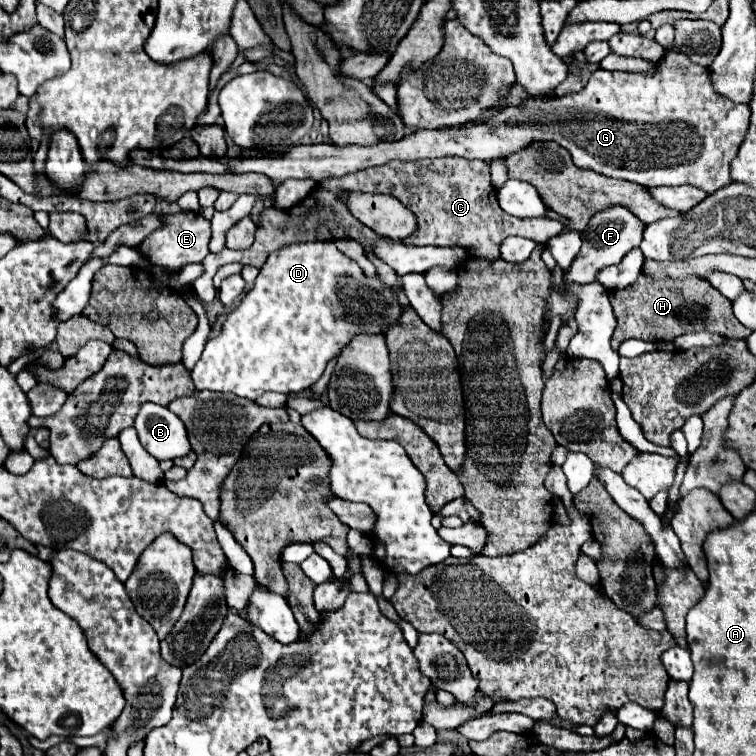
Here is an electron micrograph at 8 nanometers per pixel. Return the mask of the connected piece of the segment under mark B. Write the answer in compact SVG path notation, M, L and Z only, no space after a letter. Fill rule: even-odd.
M152 402L142 404L134 428L144 450L156 460L174 460L190 452L184 422L164 406Z

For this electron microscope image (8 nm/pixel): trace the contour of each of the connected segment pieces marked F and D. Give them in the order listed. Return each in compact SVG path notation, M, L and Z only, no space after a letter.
M608 206L606 210L602 212L596 212L586 230L582 232L582 248L578 252L578 258L574 260L574 268L570 268L570 274L566 274L564 282L566 280L574 280L574 282L580 282L580 284L588 284L588 282L594 282L594 276L600 268L604 266L612 266L612 264L618 264L632 248L638 248L640 242L642 242L642 236L644 236L644 230L646 230L646 224L642 220L638 220L628 208L624 206Z
M302 242L302 244L290 244L290 246L284 246L284 248L280 248L280 250L276 250L276 252L272 252L272 254L268 256L266 264L260 268L260 274L258 274L258 278L256 278L256 282L254 282L254 288L242 298L240 306L236 306L236 308L228 314L228 318L226 318L226 322L224 322L222 334L216 336L216 338L210 338L210 340L206 342L206 348L204 348L204 352L202 352L202 358L200 358L198 364L192 368L190 378L192 378L194 386L196 386L196 390L232 392L232 394L242 396L242 398L248 398L248 400L256 400L260 394L264 394L264 392L268 392L268 390L272 390L272 392L282 392L282 394L300 392L300 390L304 390L304 388L308 388L308 386L312 386L314 382L320 380L320 376L322 376L322 372L324 372L324 368L326 368L326 364L328 364L328 360L330 360L334 354L338 354L338 352L350 342L350 338L354 338L356 334L362 334L362 332L364 332L364 334L378 334L378 332L384 334L384 332L386 332L386 324L396 322L396 318L400 316L400 312L402 312L402 306L400 306L400 302L398 302L398 294L394 294L394 288L386 288L382 282L372 282L372 280L368 280L368 278L364 276L364 272L360 270L360 266L358 266L352 258L348 258L346 254L342 254L342 252L336 248L334 242Z

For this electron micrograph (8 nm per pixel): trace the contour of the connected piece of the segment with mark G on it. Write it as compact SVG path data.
M662 24L656 30L656 40L666 48L666 56L656 64L654 76L596 70L580 92L546 102L532 100L530 104L506 108L490 124L464 130L414 130L398 142L382 142L374 146L310 144L292 146L288 152L278 156L208 158L226 164L232 174L260 172L270 176L276 184L290 178L310 178L320 182L330 176L344 176L390 160L462 156L468 160L478 158L490 162L508 156L510 152L518 152L524 144L554 140L570 152L578 168L636 182L644 188L688 184L712 194L732 182L730 162L748 130L750 108L748 104L734 104L714 92L708 68L690 64L688 56L674 48L672 24Z

